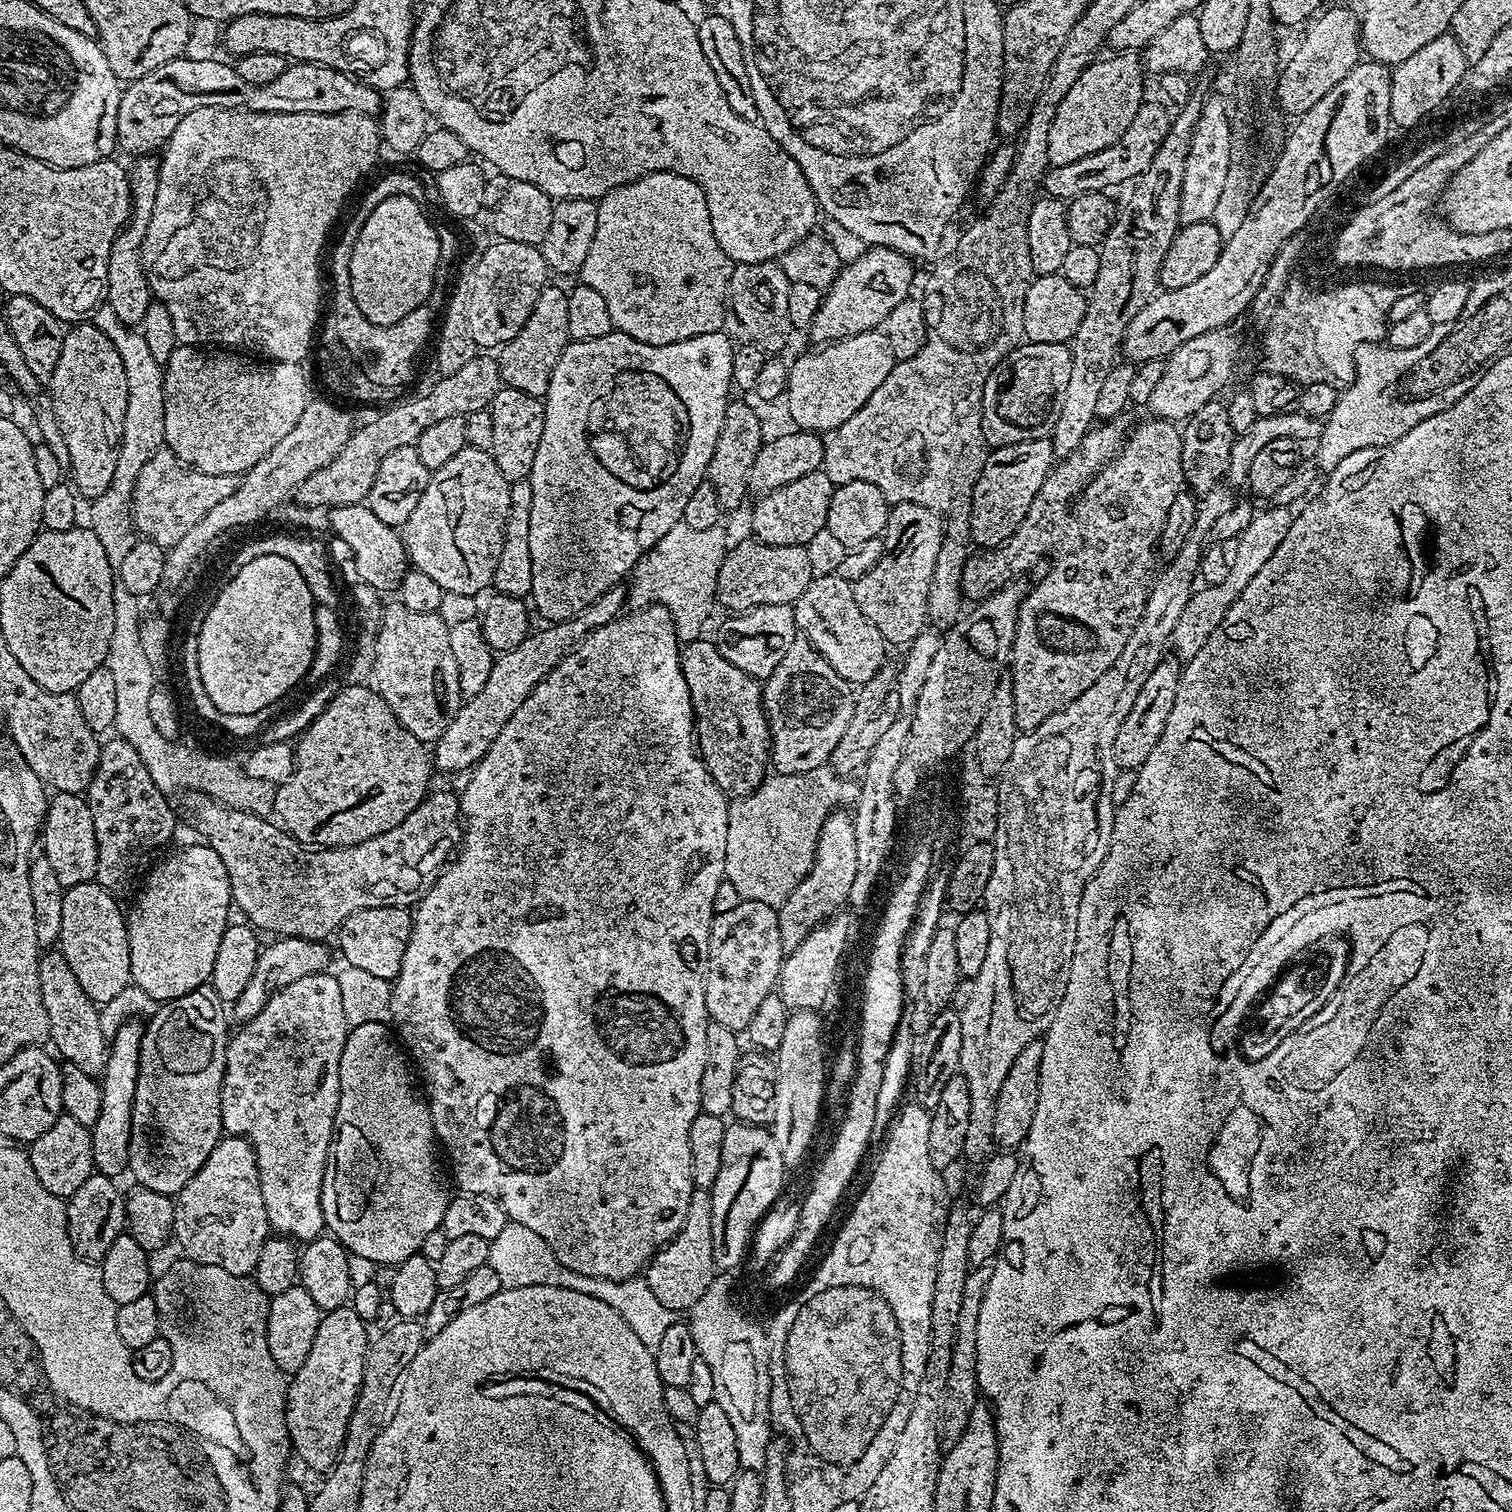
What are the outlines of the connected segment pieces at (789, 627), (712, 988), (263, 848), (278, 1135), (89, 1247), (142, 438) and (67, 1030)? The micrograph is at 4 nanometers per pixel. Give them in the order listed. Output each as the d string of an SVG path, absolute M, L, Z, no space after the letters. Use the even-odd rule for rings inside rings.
M759 604L757 608L745 608L742 612L729 615L729 620L724 620L720 624L720 629L714 635L714 643L722 658L730 662L730 666L738 666L746 675L753 680L765 681L770 674L774 674L774 666L782 662L786 655L786 650L790 650L790 642L798 639L798 629L796 626L796 614L791 604Z
M741 900L734 910L715 914L710 926L704 993L708 1019L718 1026L737 1034L750 1026L758 1005L777 987L780 967L784 964L786 950L778 931L778 911L766 902Z
M189 791L187 796L188 804L192 807L188 820L196 827L200 835L197 837L216 851L226 866L233 905L237 909L240 907L244 915L241 917L253 928L261 933L273 932L271 935L276 938L297 936L303 940L324 942L329 939L327 936L331 932L333 935L339 929L346 917L363 908L411 909L432 889L432 883L462 839L460 798L455 791L429 791L424 801L413 812L406 814L406 818L402 818L394 830L386 830L386 834L378 834L361 844L351 844L348 848L319 850L293 840L279 823L271 819L256 816L241 808L231 808L202 792Z
M327 971L318 974L310 974L306 978L298 978L298 982L290 982L278 994L274 994L266 1002L266 1006L249 1024L243 1025L240 1032L231 1037L228 1042L228 1052L224 1055L224 1081L220 1091L220 1109L222 1110L222 1122L224 1132L229 1136L242 1136L249 1140L256 1155L258 1175L260 1175L260 1190L262 1202L268 1219L267 1227L272 1228L273 1233L284 1238L291 1238L296 1242L315 1240L325 1231L324 1215L322 1214L322 1186L330 1171L330 1149L334 1139L336 1127L336 1111L338 1110L338 1098L340 1097L340 1063L342 1062L342 1046L346 1046L346 1038L350 1026L346 1022L346 1010L342 1010L342 990L338 990L336 976Z
M94 1174L74 1190L72 1196L67 1197L64 1209L64 1223L66 1225L66 1240L71 1251L79 1254L81 1261L99 1262L110 1250L110 1242L118 1238L126 1228L128 1215L124 1209L125 1193L115 1179L110 1176Z
M104 306L95 313L94 323L114 342L118 354L122 354L122 366L126 366L126 422L122 430L122 442L118 454L118 467L114 470L114 479L97 500L91 501L92 521L90 527L98 534L106 558L110 558L113 569L119 570L126 559L126 553L132 549L138 539L132 523L132 495L134 482L138 482L138 470L164 444L164 370L162 365L150 354L146 338L133 330L123 320L119 320L112 309Z
M48 950L41 955L38 978L42 990L42 1006L46 1006L46 1018L50 1029L50 1044L61 1061L78 1066L83 1073L99 1077L108 1062L109 1037L104 1036L104 1024L100 1021L101 1009L82 990L70 962L58 950Z

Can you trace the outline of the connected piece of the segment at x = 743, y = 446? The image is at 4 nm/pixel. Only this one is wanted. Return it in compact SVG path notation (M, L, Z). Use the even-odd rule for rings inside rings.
M733 399L726 410L726 418L722 422L722 430L718 434L718 442L714 446L714 454L710 458L706 477L707 483L714 486L714 494L718 494L721 513L738 511L740 503L750 496L748 486L750 470L754 466L754 458L758 458L758 450L765 439L766 433L760 429L760 420L756 417L755 410L750 405Z

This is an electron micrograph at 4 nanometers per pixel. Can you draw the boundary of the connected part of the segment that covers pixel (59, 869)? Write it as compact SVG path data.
M56 792L49 799L42 829L42 854L50 862L50 870L54 870L64 889L95 881L98 870L98 842L94 834L94 818L83 795L75 792Z

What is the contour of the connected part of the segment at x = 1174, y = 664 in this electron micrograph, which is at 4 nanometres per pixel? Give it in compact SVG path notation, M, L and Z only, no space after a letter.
M1168 654L1160 660L1145 685L1139 691L1130 714L1118 728L1117 737L1114 738L1114 762L1121 771L1137 771L1145 764L1154 746L1158 744L1162 732L1166 728L1166 721L1170 718L1171 707L1177 697L1180 685L1182 662L1177 655Z

